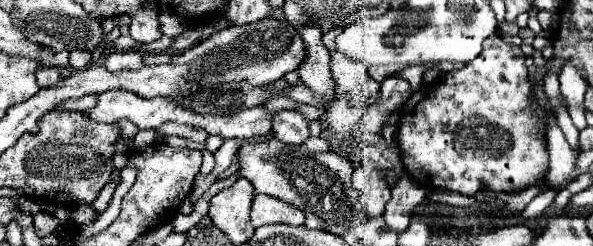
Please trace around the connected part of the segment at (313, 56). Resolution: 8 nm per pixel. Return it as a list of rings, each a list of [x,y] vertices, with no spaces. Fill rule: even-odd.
[[[302,24],[298,32],[306,46],[306,58],[296,72],[302,84],[310,86],[318,98],[332,100],[334,80],[330,74],[330,50],[322,44],[322,30],[318,24]]]

